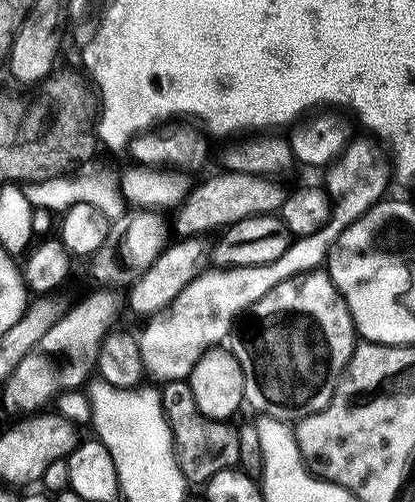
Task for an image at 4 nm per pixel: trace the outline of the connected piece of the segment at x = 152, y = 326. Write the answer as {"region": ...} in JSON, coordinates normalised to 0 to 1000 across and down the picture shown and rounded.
{"region":[[[887,271],[843,279],[822,311],[790,331],[778,363],[795,394],[807,396],[793,418],[788,444],[737,472],[699,478],[692,500],[653,524],[631,528],[566,528],[559,532],[513,532],[487,540],[470,558],[451,564],[431,588],[402,610],[357,633],[349,657],[330,671],[340,701],[340,721],[357,749],[381,751],[381,761],[431,759],[453,753],[458,739],[501,695],[530,689],[552,663],[561,637],[581,622],[607,618],[610,606],[643,580],[653,580],[694,552],[718,552],[725,544],[771,538],[786,526],[793,494],[817,476],[817,468],[855,436],[930,390],[942,353],[942,321],[930,299],[906,279]]]}

